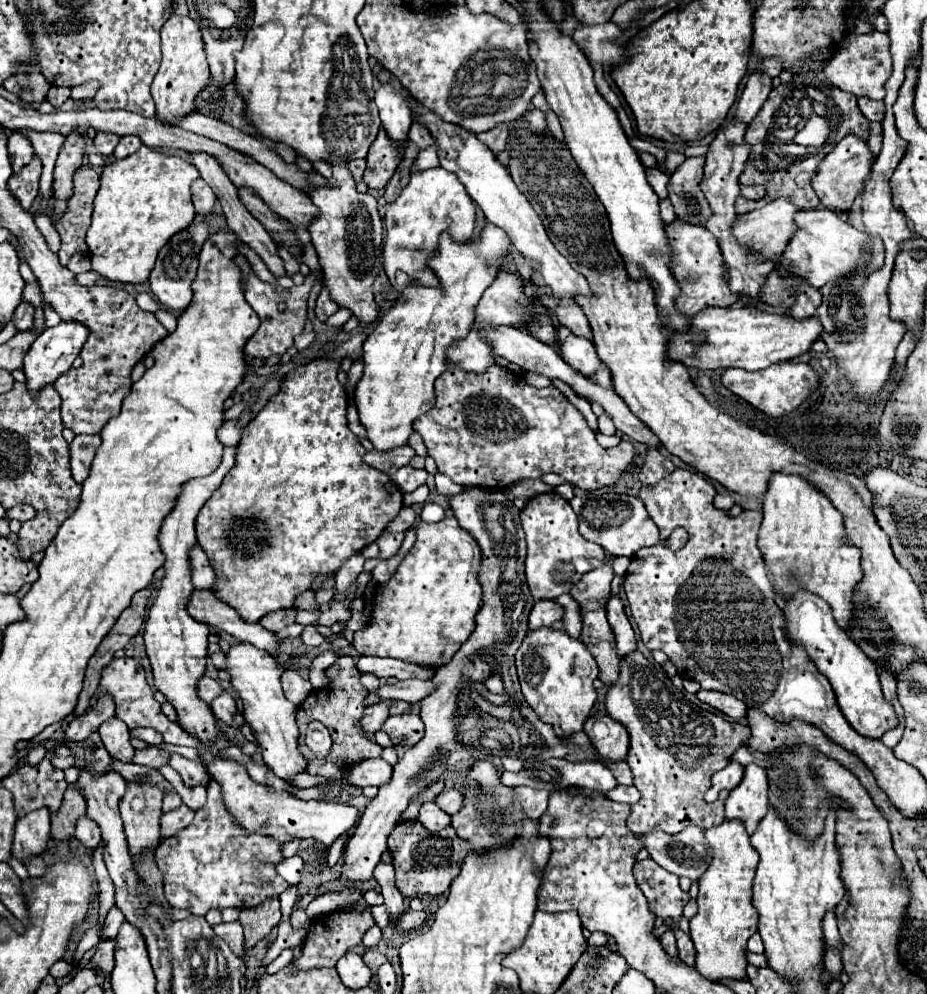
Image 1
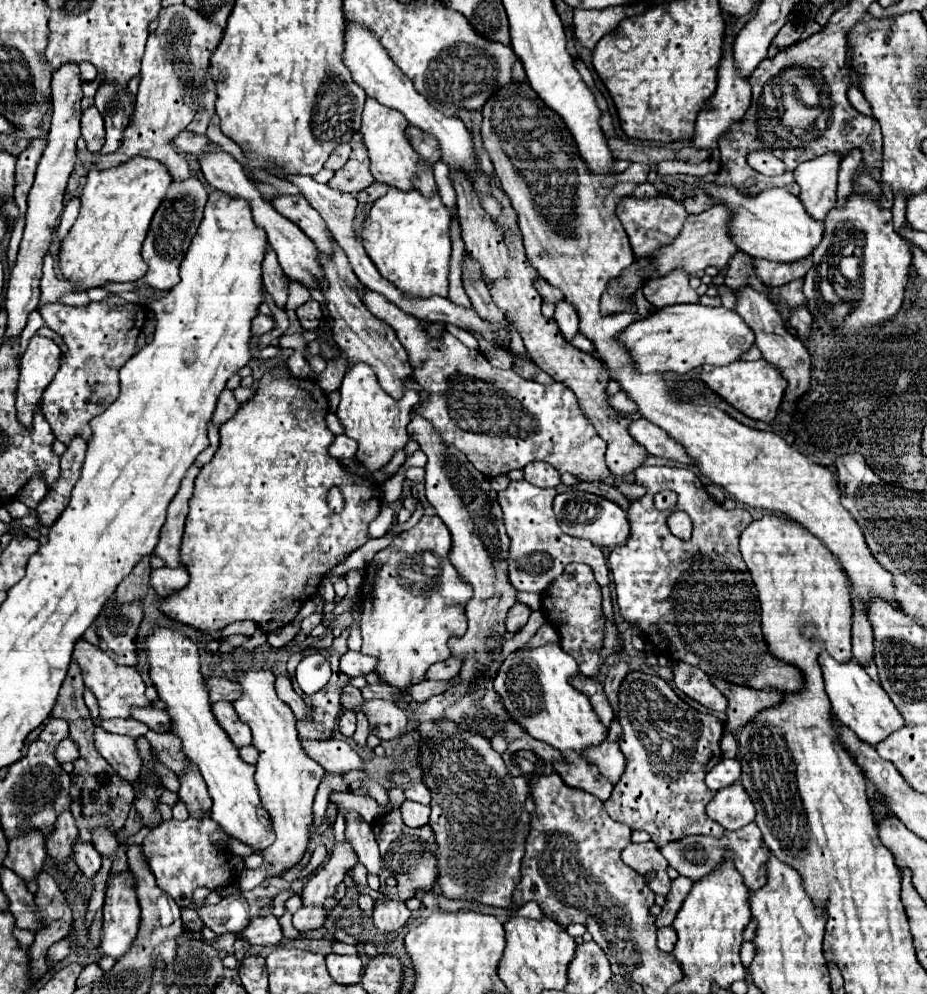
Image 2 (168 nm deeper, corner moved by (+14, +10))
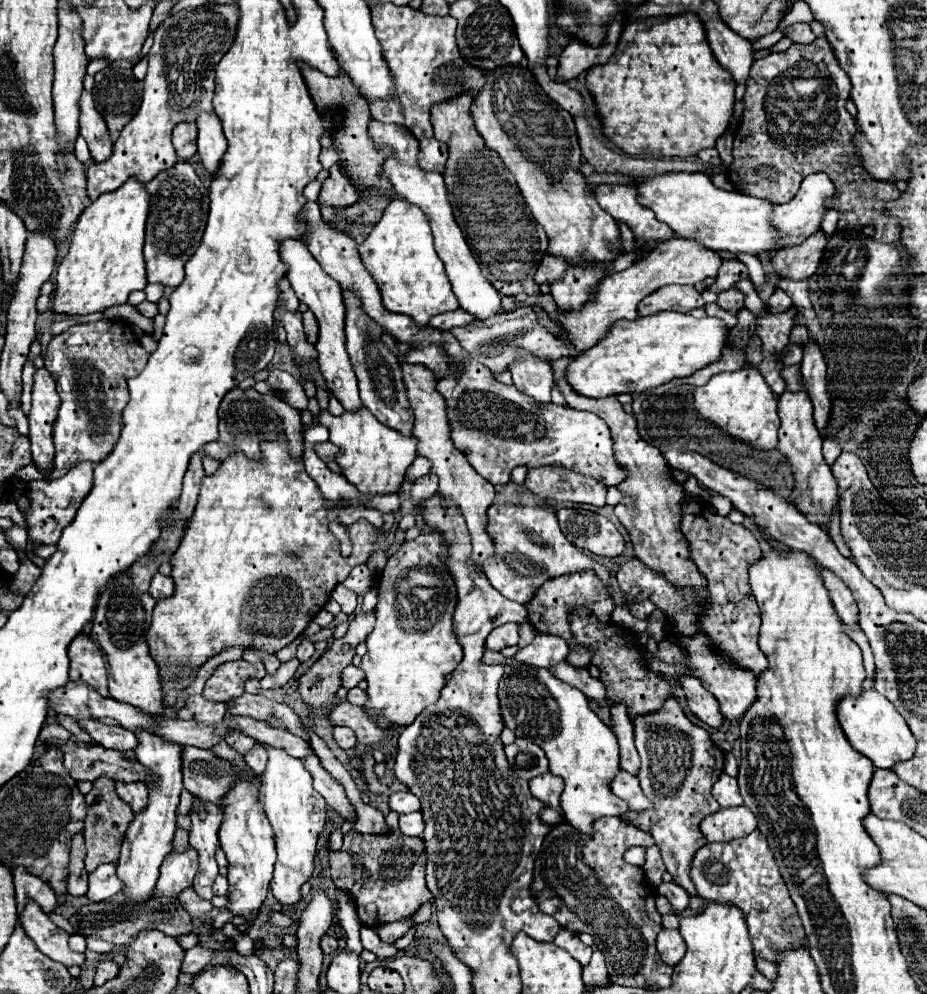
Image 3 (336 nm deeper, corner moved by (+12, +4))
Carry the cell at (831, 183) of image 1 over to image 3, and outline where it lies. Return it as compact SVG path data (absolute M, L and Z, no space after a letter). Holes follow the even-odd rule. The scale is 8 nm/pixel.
M813 173L803 179L793 201L779 205L779 209L771 213L775 227L783 231L783 247L799 245L821 229L821 217L827 211L823 203L831 199L833 193L835 187L831 179L825 173Z

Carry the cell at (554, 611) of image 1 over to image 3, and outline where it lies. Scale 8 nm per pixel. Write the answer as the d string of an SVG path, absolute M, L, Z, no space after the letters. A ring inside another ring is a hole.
M507 623L507 625L495 627L495 629L489 633L485 645L487 645L487 649L491 649L491 651L503 651L505 647L517 645L517 639L519 639L517 623Z

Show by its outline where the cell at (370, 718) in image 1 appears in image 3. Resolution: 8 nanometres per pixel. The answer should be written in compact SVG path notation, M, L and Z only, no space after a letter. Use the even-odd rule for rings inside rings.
M335 727L333 729L333 739L335 739L335 743L341 747L341 749L353 749L355 747L355 733L351 731L351 729L347 729L347 727Z

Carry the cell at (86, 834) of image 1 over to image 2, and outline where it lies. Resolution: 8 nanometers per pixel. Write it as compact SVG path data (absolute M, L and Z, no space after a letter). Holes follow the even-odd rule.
M77 841L73 845L73 859L87 877L95 875L101 869L101 855L97 855L97 851L93 849L91 843Z

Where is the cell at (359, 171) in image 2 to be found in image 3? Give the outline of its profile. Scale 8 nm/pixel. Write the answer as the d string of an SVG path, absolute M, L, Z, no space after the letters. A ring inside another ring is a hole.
M333 165L329 177L323 181L319 203L329 203L329 207L349 207L359 201L357 189L351 185L341 165Z

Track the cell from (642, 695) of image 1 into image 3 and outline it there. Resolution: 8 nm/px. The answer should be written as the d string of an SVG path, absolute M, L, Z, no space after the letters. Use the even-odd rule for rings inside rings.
M667 699L663 709L653 715L637 717L633 725L635 747L641 757L641 789L655 803L655 807L641 813L629 811L627 815L623 815L623 819L647 831L655 839L655 845L661 849L665 867L673 875L673 881L681 885L693 901L681 915L697 915L699 911L703 911L703 897L699 897L699 893L695 891L689 871L695 851L703 847L703 843L707 843L703 839L703 833L699 831L699 823L707 815L713 815L721 809L711 795L711 787L723 773L723 751L711 741L705 729L693 725L685 717L675 699Z

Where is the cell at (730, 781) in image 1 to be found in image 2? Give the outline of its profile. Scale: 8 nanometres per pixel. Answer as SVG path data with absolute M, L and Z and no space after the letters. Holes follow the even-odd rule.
M721 759L705 777L705 783L711 791L719 791L741 777L741 763L737 759Z

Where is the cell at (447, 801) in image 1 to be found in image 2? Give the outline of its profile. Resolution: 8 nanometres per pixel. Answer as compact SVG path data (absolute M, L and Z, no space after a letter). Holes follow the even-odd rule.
M417 783L417 785L409 785L405 789L405 797L411 799L411 801L419 801L423 805L429 805L431 803L431 793L429 789L425 789L425 783Z

